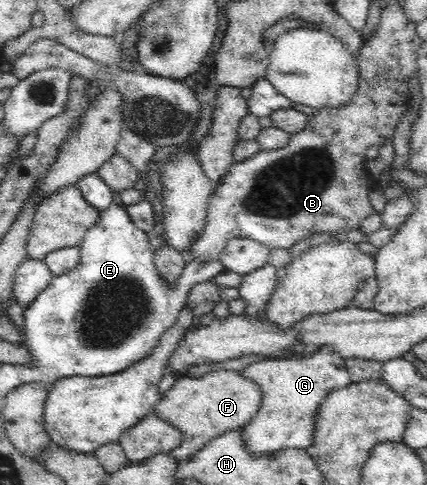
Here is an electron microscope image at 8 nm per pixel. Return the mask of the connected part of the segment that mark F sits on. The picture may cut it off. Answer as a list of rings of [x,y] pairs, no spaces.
[[[219,369],[204,376],[178,377],[174,386],[161,395],[153,412],[182,431],[181,443],[169,452],[181,463],[200,452],[210,440],[249,424],[260,408],[261,398],[261,386],[233,369]]]

